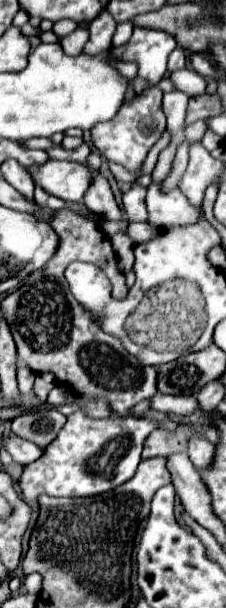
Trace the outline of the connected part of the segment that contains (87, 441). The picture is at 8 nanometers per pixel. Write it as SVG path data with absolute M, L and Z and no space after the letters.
M83 410L71 414L59 436L47 446L47 450L19 476L19 496L29 502L37 502L41 494L47 496L97 496L127 482L141 462L141 450L145 438L159 428L159 422L147 418L123 418L111 416L105 420L91 418Z

